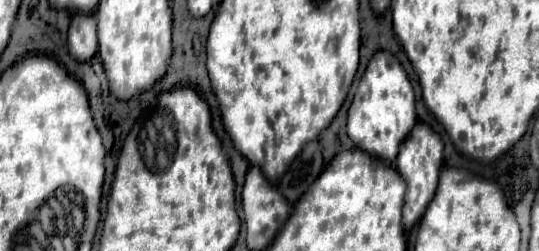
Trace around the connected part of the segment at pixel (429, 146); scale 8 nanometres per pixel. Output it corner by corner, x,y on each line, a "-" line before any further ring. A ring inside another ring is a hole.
418,121
412,127
412,135
408,135
408,139
404,139
404,147
400,147
400,155
396,157
396,169
408,185
404,207
402,207
402,223
406,229
410,229
420,219
420,215
424,213
426,205
430,203
432,195
436,193
440,167
442,167
442,141
440,141
438,133
432,131
430,125

